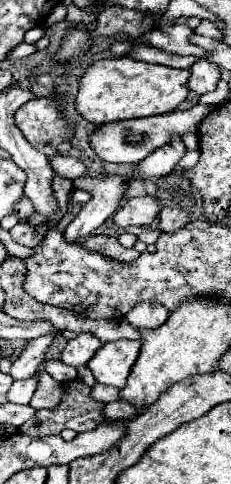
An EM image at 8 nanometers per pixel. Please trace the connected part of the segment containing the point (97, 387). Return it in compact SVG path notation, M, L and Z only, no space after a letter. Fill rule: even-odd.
M94 384L92 386L92 398L94 400L100 400L100 402L114 402L118 400L118 388L112 388L112 386L106 386L106 384Z

